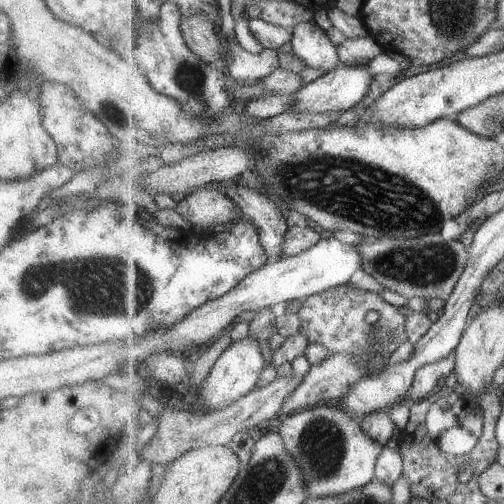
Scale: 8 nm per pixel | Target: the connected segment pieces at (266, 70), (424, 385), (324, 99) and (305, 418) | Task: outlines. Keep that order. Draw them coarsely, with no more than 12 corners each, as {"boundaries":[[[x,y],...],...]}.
{"boundaries":[[[234,38],[228,41],[232,59],[228,80],[258,83],[276,69],[275,49],[259,54],[243,50]],[[453,350],[444,361],[418,371],[406,404],[441,390],[456,369]],[[342,63],[297,92],[288,112],[331,114],[358,105],[376,77]],[[324,402],[279,434],[307,500],[376,480],[383,446]]]}

